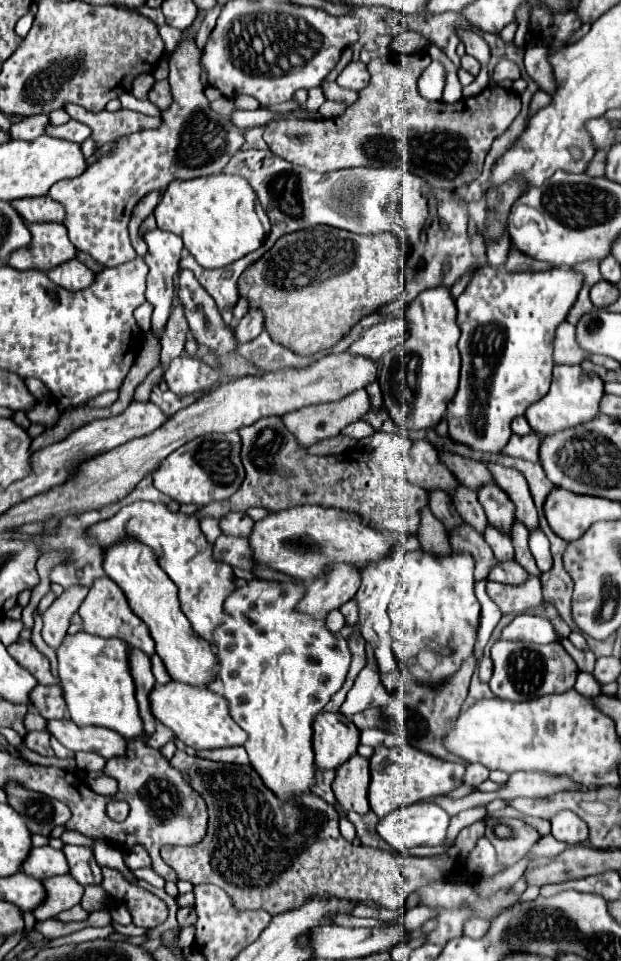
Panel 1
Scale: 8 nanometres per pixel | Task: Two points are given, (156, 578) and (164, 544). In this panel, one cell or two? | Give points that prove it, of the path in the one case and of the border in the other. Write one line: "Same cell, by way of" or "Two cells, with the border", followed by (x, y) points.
Two cells, with the border (137, 542), (141, 542), (152, 550), (160, 568), (166, 572), (170, 580), (177, 586), (178, 596)

